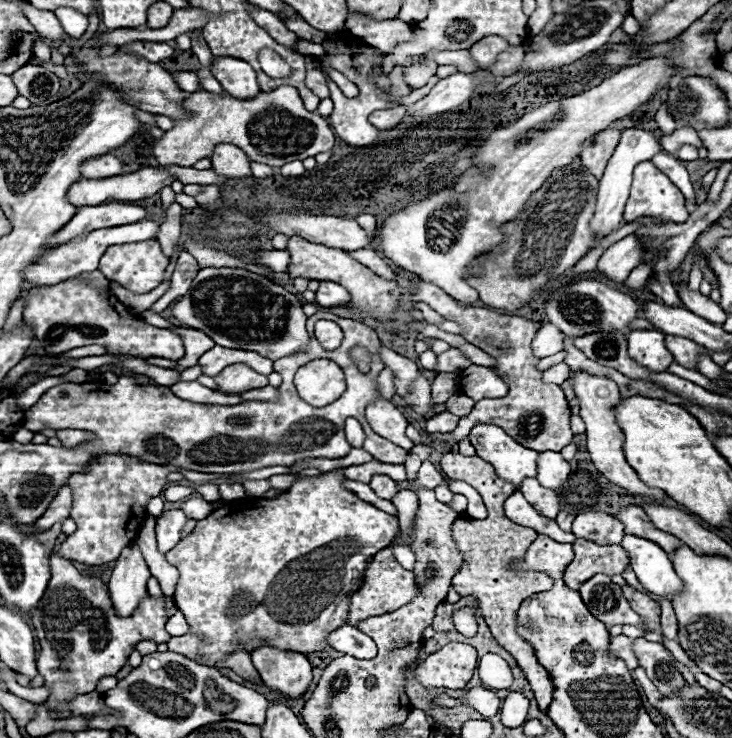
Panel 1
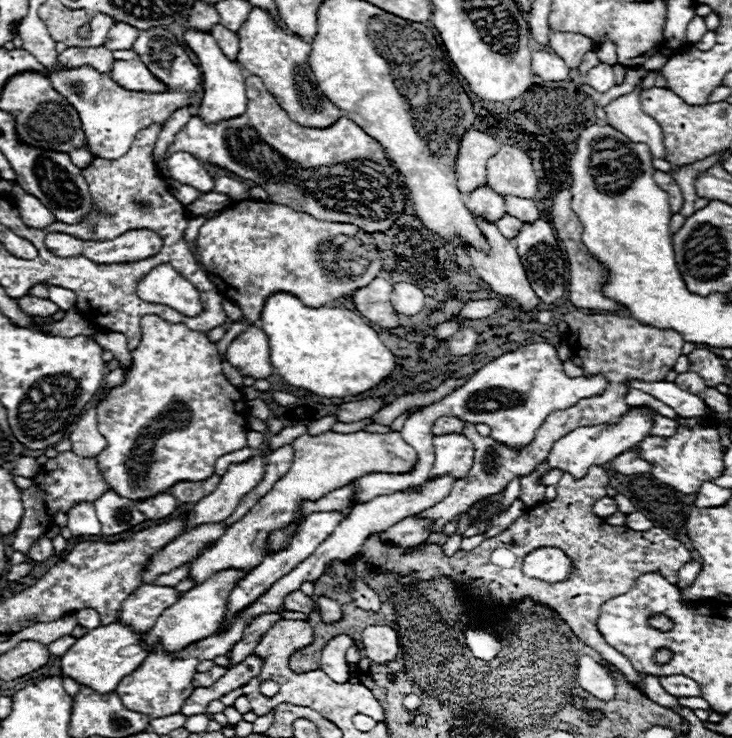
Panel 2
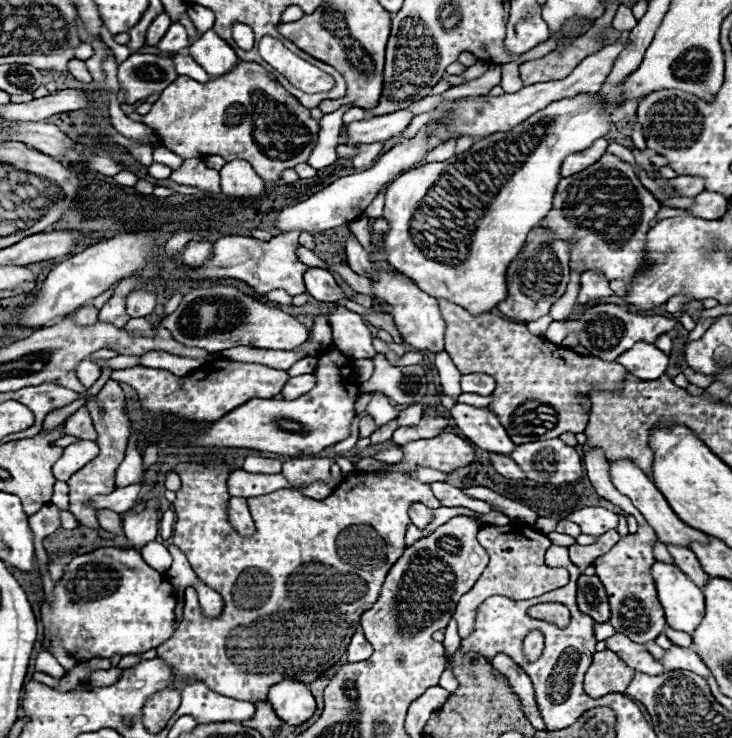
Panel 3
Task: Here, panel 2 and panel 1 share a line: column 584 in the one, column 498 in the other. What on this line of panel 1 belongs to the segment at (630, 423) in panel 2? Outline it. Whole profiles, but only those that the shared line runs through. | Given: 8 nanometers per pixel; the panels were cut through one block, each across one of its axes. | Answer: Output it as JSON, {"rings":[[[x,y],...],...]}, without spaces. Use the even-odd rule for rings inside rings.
{"rings":[[[478,424],[470,432],[476,454],[496,468],[496,474],[514,486],[528,476],[536,476],[536,450],[524,448],[494,424]]]}

